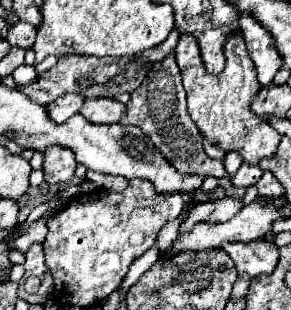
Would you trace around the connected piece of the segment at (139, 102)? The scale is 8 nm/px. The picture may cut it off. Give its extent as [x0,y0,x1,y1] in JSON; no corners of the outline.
[121,56,225,176]

